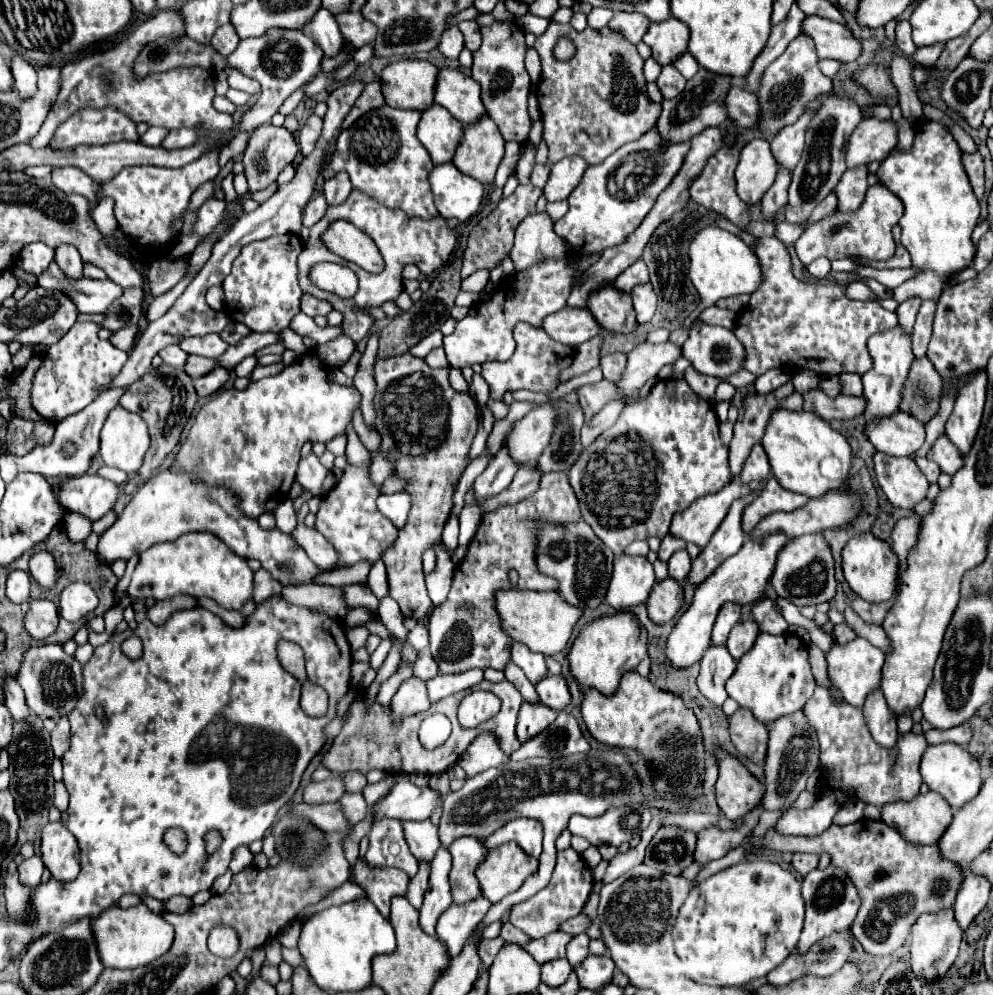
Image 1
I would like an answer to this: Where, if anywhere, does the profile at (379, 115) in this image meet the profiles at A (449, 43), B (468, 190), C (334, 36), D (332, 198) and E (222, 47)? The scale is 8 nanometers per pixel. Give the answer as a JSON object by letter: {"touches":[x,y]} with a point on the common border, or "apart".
{"A":"apart","B":{"touches":[430,192]},"C":"apart","D":{"touches":[344,174]},"E":"apart"}

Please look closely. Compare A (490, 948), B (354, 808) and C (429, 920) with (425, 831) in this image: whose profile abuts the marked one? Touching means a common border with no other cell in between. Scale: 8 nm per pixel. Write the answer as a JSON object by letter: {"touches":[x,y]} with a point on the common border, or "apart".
{"A":"apart","B":"apart","C":{"touches":[435,853]}}

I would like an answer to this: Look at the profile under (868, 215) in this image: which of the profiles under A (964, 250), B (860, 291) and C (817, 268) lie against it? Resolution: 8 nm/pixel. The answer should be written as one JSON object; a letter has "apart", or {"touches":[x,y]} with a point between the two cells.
{"A":{"touches":[897,197]},"B":"apart","C":{"touches":[815,259]}}

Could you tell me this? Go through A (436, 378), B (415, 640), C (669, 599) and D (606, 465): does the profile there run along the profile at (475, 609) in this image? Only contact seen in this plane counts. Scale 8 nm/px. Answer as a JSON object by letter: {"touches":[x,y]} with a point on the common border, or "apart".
{"A":{"touches":[429,614]},"B":{"touches":[428,635]},"C":"apart","D":{"touches":[574,494]}}

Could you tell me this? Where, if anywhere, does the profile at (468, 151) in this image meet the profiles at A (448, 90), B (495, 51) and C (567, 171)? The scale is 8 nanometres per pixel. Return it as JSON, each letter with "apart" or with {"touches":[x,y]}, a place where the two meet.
{"A":{"touches":[476,119]},"B":{"touches":[497,126]},"C":"apart"}

